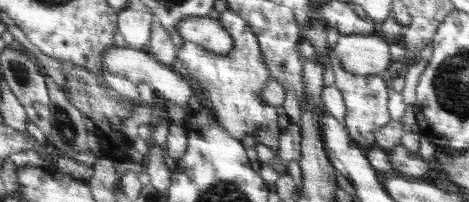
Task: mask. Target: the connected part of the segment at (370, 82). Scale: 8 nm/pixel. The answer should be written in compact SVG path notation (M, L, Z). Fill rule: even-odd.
M329 51L327 56L335 76L334 85L341 90L344 104L346 105L345 123L347 131L366 155L366 151L376 145L374 138L375 131L381 129L381 127L391 121L390 109L395 100L390 94L389 87L387 87L387 81L381 77L377 75L361 76L349 73L340 64L340 61L333 52Z

